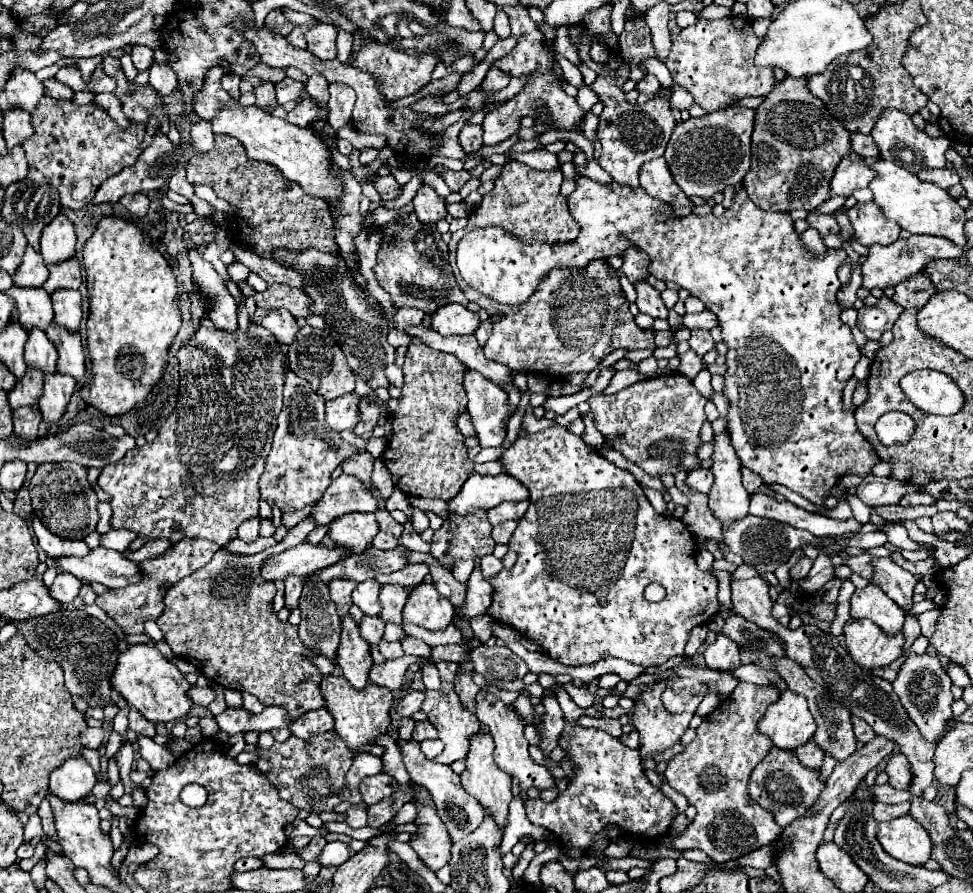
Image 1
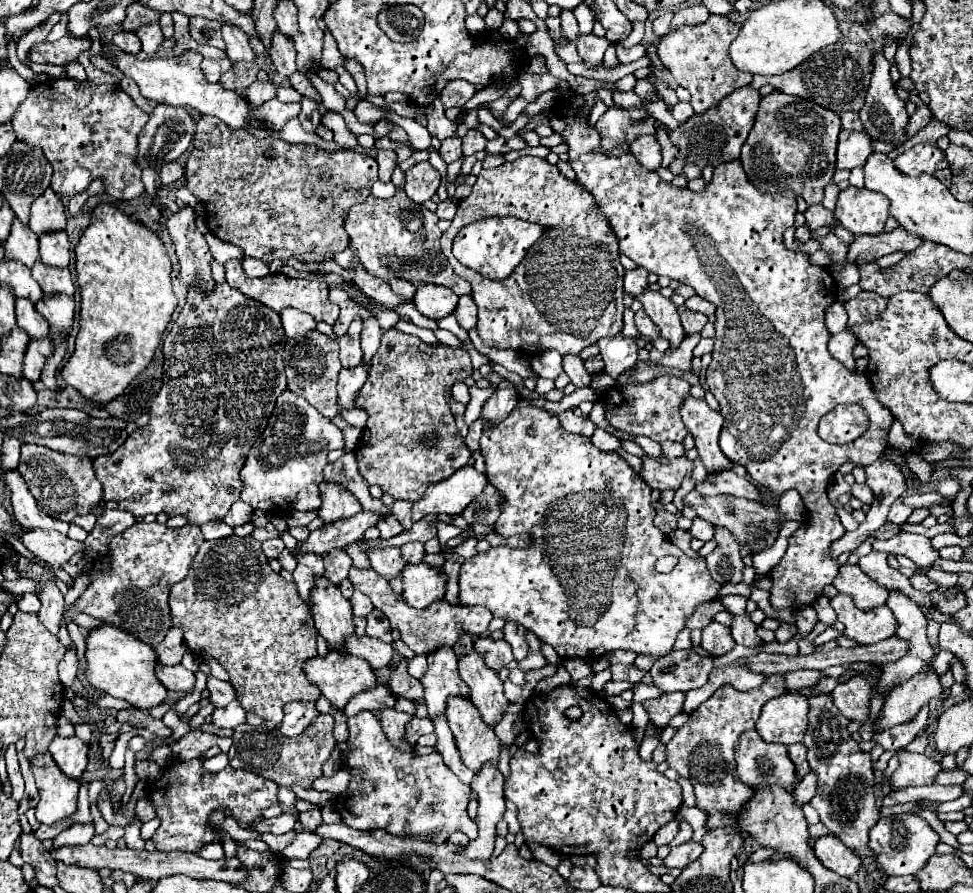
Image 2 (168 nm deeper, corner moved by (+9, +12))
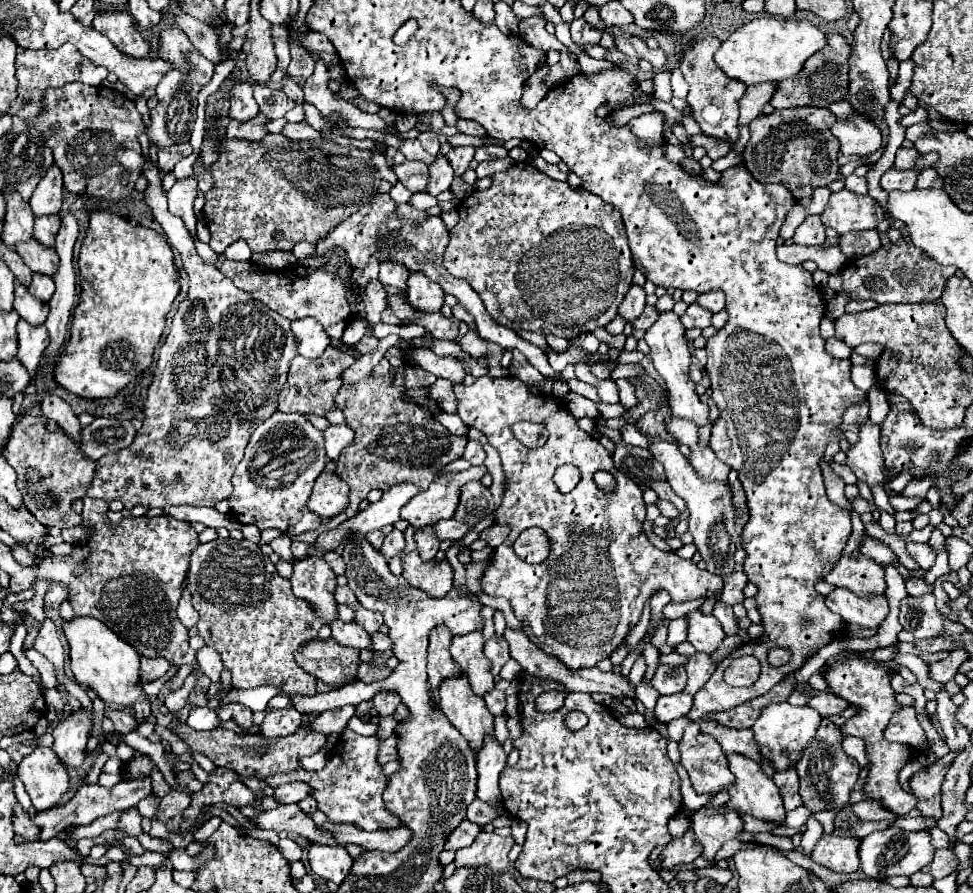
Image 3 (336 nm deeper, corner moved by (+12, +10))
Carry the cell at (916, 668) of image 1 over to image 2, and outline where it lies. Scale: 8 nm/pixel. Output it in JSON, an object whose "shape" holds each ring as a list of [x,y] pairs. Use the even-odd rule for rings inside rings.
{"shape":[[[889,591],[887,597],[887,607],[893,611],[895,619],[897,619],[897,637],[907,641],[907,653],[905,655],[913,655],[919,657],[923,661],[923,665],[931,665],[933,661],[933,649],[931,643],[927,641],[925,635],[925,615],[919,611],[919,605],[913,603],[905,593],[901,591]]]}

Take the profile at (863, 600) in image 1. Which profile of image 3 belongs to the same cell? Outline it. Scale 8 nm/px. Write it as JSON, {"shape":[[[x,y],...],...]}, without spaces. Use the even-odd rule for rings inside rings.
{"shape":[[[842,555],[824,577],[826,583],[846,587],[858,595],[872,595],[886,591],[884,565],[864,555]]]}

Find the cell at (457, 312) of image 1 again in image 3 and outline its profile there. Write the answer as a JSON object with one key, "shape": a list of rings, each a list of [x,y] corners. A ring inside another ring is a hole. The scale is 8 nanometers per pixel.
{"shape":[[[412,273],[408,277],[406,299],[414,309],[420,309],[424,313],[434,313],[440,311],[444,303],[444,291],[434,281],[428,281],[424,273]]]}

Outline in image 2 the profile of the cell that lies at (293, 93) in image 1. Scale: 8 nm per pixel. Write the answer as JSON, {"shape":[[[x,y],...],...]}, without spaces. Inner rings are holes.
{"shape":[[[267,79],[267,81],[255,81],[253,85],[247,87],[245,97],[247,97],[247,101],[253,107],[259,107],[261,103],[265,103],[265,101],[269,101],[269,99],[275,97],[275,89],[277,89],[277,85],[271,79]]]}

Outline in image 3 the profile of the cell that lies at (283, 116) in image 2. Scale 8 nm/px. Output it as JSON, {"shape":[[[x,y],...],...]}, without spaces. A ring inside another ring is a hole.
{"shape":[[[256,115],[252,121],[246,123],[238,123],[238,121],[230,121],[226,125],[226,139],[244,139],[244,141],[260,141],[268,131],[266,127],[268,117],[266,115]]]}

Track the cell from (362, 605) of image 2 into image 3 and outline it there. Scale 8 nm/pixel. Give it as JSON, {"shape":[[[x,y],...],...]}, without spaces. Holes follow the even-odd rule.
{"shape":[[[336,587],[334,599],[336,599],[338,603],[344,603],[344,605],[352,607],[352,609],[358,609],[358,607],[360,607],[360,603],[356,601],[356,597],[354,597],[354,593],[352,593],[350,587]]]}

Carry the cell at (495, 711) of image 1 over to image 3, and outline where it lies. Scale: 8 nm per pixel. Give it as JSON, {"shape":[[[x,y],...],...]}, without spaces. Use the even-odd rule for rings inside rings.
{"shape":[[[476,629],[466,635],[454,635],[450,645],[450,655],[462,667],[462,673],[470,679],[474,693],[480,697],[494,689],[494,677],[490,671],[492,663],[484,655],[482,647],[484,647],[482,629]]]}

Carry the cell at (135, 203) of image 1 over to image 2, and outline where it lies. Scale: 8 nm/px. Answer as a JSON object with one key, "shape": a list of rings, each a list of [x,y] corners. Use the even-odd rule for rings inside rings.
{"shape":[[[47,79],[37,83],[29,89],[27,99],[19,105],[19,111],[13,117],[13,131],[19,141],[41,147],[45,157],[53,167],[51,189],[61,197],[73,197],[83,191],[91,181],[101,177],[105,179],[106,193],[115,199],[135,199],[145,189],[141,183],[141,169],[135,165],[135,147],[137,135],[141,133],[143,125],[147,123],[149,115],[143,113],[133,99],[123,93],[119,85],[93,85],[89,81],[75,81],[75,79]]]}

